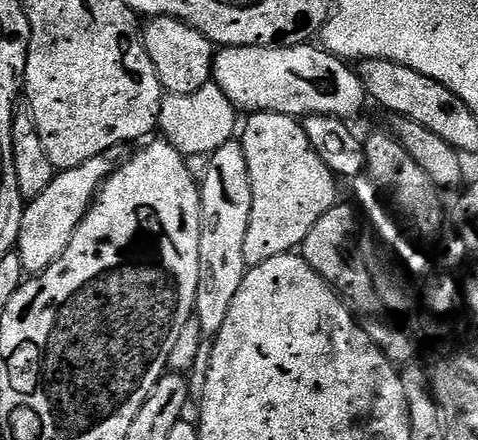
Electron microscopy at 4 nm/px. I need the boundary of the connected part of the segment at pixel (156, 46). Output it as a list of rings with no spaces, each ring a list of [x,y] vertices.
[[[153,16],[140,31],[141,42],[155,68],[165,94],[190,94],[199,92],[213,77],[214,43],[195,28],[177,18]]]

